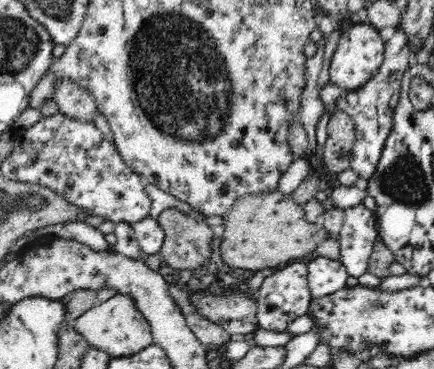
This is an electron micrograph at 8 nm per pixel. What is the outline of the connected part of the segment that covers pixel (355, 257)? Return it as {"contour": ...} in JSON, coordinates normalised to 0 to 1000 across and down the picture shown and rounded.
{"contour":[[[839,550],[793,569],[793,602],[779,631],[783,710],[800,745],[825,753],[843,737],[855,680],[871,656],[866,575]]]}

